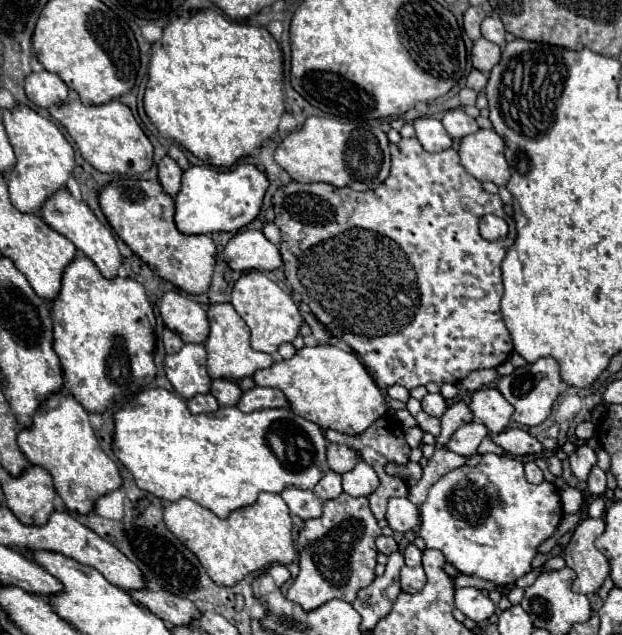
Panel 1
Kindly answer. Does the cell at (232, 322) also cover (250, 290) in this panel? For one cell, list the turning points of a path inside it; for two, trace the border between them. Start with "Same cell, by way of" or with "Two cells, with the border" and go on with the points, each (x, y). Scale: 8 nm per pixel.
Two cells, with the border (230, 303), (249, 327), (251, 346), (256, 351), (275, 356)

